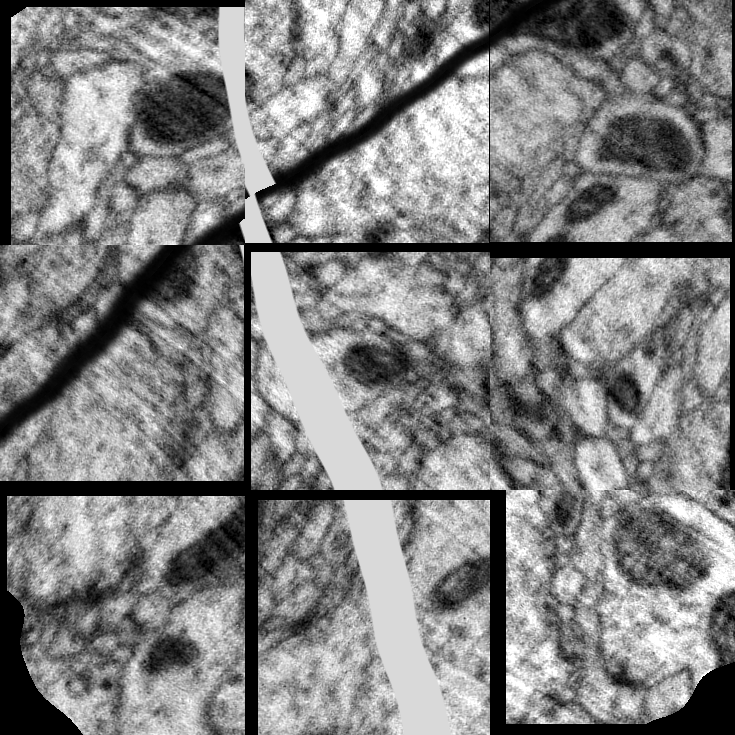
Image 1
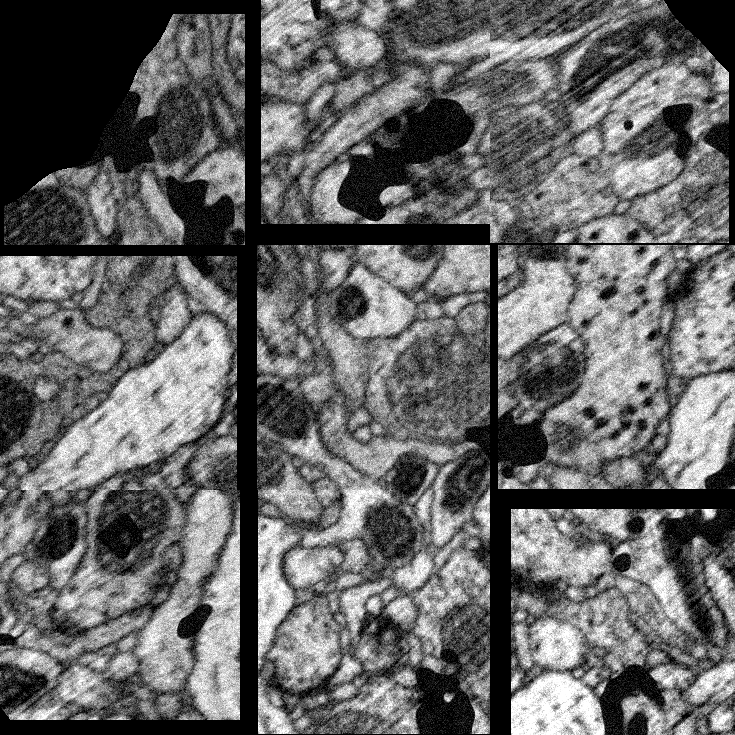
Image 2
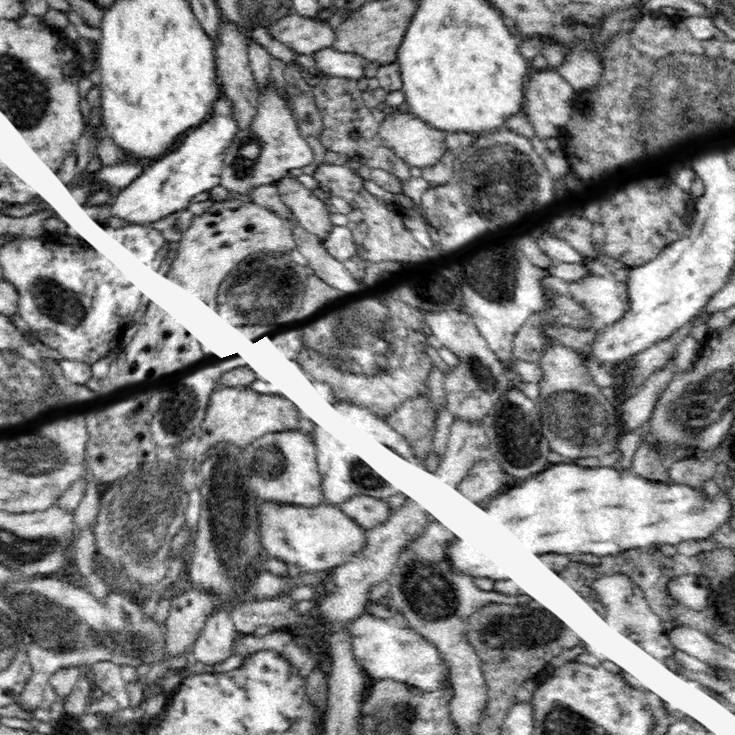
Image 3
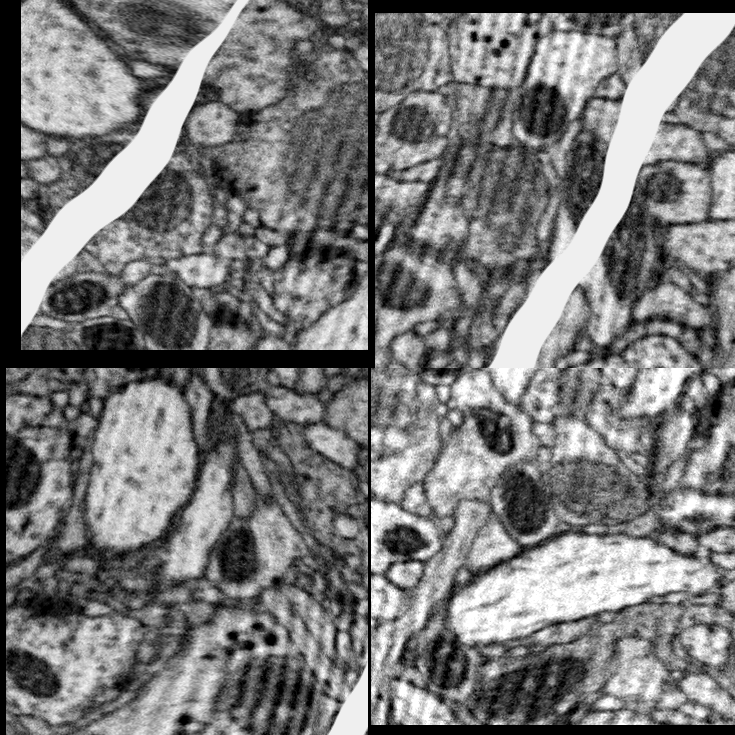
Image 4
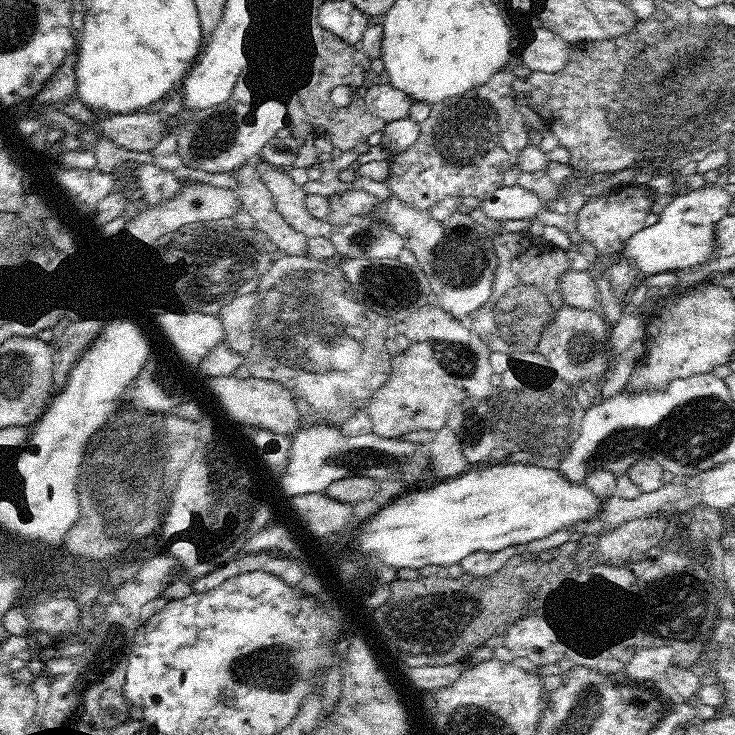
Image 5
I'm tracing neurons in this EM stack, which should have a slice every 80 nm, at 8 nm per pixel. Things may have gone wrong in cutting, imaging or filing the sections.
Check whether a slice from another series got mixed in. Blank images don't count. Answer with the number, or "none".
1

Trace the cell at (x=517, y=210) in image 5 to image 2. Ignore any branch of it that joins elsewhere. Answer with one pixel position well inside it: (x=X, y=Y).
(x=411, y=575)

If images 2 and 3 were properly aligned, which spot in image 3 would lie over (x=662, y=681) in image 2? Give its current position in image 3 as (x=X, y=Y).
(x=339, y=65)

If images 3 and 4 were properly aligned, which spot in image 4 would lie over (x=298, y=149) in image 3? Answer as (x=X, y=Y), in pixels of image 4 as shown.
(x=295, y=539)

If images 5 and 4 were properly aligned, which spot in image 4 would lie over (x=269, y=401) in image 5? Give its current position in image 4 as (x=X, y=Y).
(x=690, y=140)

